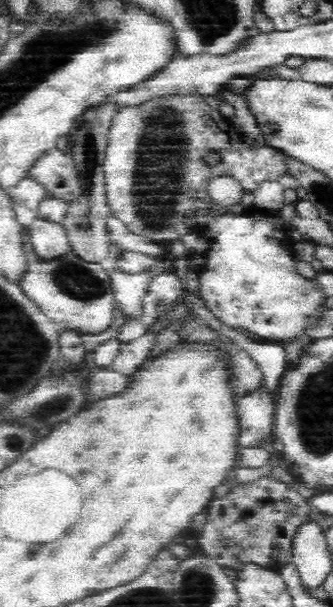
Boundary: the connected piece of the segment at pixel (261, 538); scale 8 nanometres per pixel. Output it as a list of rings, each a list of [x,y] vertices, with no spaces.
[[[262,475],[257,481],[248,484],[235,484],[230,493],[222,498],[213,498],[209,503],[206,524],[197,536],[198,545],[204,556],[213,559],[218,567],[234,575],[245,571],[248,565],[255,565],[266,572],[279,574],[284,565],[293,561],[292,539],[298,525],[309,521],[312,508],[309,500],[282,482],[269,479]]]

